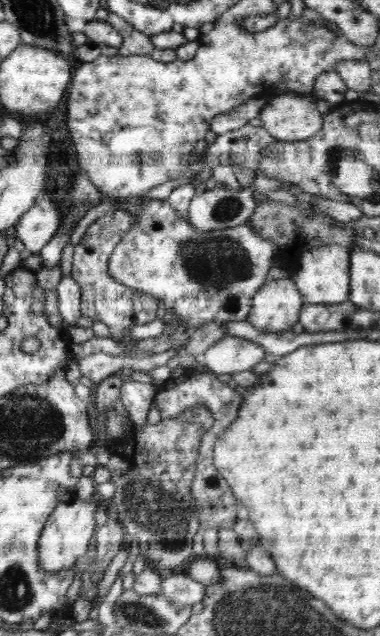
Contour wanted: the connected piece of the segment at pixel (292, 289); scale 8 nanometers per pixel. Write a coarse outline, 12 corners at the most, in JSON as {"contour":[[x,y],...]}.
{"contour":[[290,276],[267,280],[247,321],[260,332],[288,330],[304,297]]}

